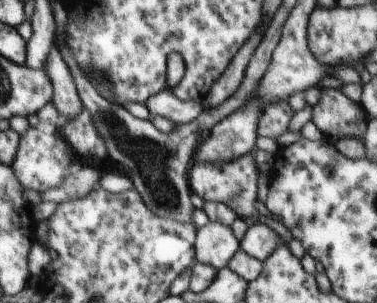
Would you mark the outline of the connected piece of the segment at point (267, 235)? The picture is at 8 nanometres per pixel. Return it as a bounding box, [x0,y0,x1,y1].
[241,224,288,262]

